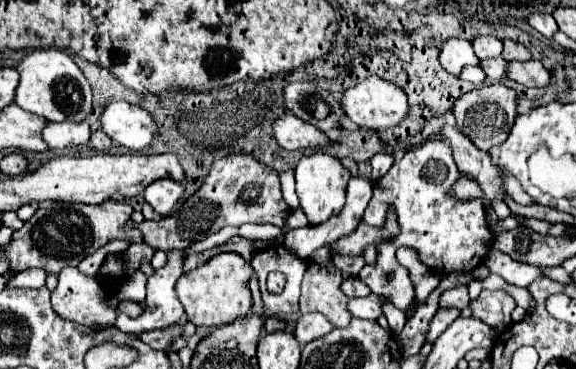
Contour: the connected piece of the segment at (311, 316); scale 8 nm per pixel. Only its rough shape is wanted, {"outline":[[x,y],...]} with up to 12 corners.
{"outline":[[323,314],[297,318],[293,336],[299,344],[329,334],[333,326]]}

